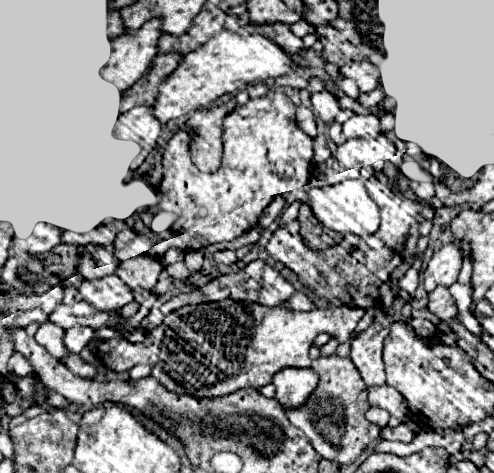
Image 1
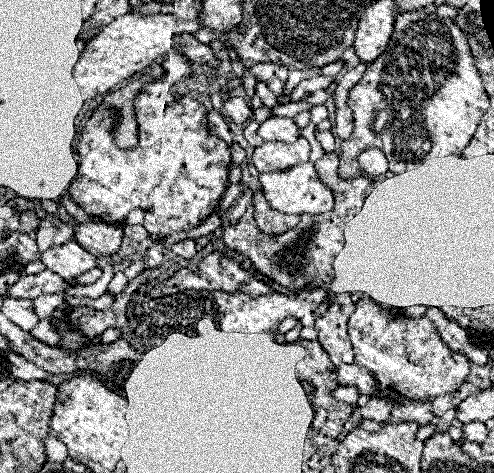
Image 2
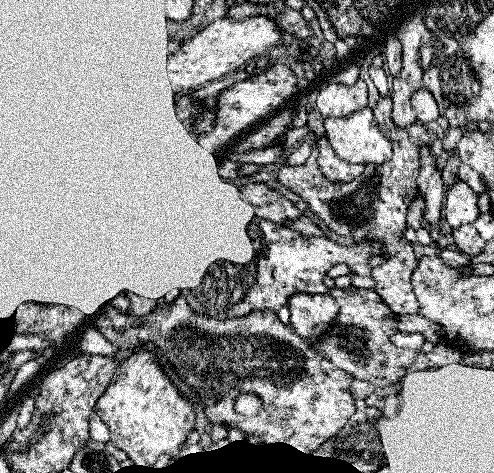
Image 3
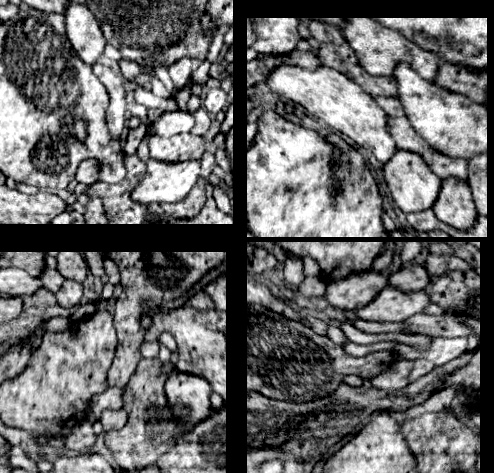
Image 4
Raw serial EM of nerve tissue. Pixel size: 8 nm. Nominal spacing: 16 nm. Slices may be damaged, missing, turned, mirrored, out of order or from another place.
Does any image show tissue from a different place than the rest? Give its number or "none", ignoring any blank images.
none

